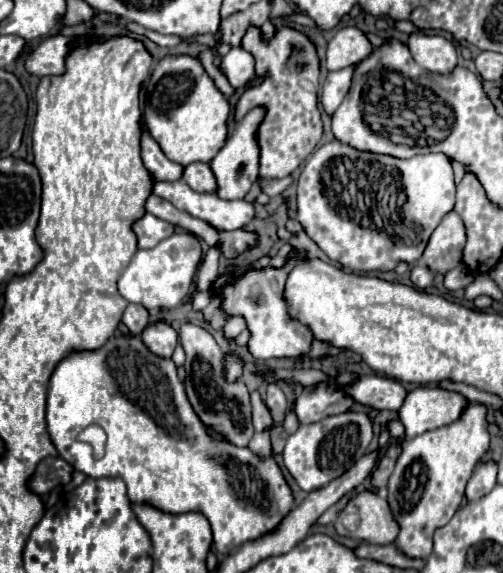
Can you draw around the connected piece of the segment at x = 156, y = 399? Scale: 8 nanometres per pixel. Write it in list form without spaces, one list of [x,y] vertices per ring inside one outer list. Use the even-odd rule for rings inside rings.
[[[116,334],[94,352],[74,352],[66,356],[56,366],[50,380],[46,422],[60,458],[68,460],[68,464],[90,478],[120,476],[126,482],[128,498],[134,504],[150,504],[168,514],[204,514],[212,526],[214,546],[224,556],[266,532],[274,532],[294,506],[292,490],[276,460],[214,438],[192,410],[184,384],[176,374],[176,364],[152,354],[140,336]],[[92,424],[98,424],[108,434],[106,454],[100,460],[92,456],[88,444],[78,440],[78,434]]]

